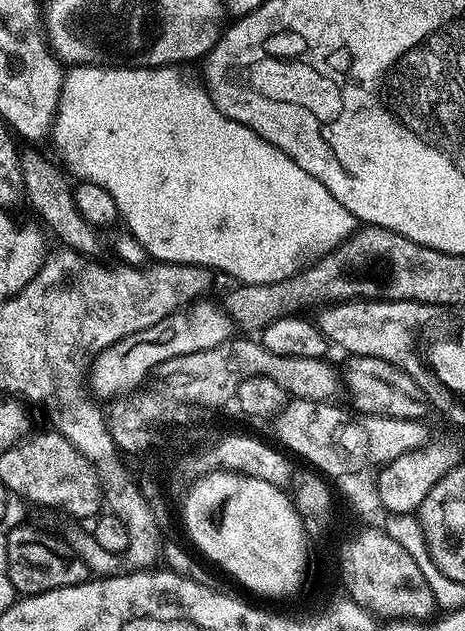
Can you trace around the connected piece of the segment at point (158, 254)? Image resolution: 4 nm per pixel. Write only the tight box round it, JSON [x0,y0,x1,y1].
[51,64,358,286]

